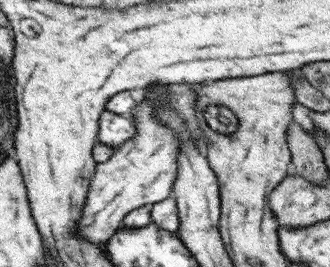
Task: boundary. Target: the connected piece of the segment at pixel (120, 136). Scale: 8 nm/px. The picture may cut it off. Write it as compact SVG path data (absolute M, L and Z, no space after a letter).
M104 110L99 118L98 142L108 147L118 147L136 134L132 116L120 116Z

